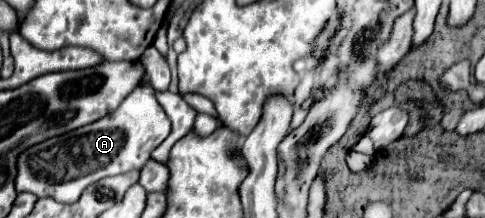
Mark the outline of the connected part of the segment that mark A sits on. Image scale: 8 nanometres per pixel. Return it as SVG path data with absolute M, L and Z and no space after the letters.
M150 84L132 90L124 102L108 116L76 128L68 134L48 138L20 154L16 190L32 192L36 198L54 198L58 202L76 202L82 190L106 176L140 170L150 152L170 134L170 120L154 98Z

